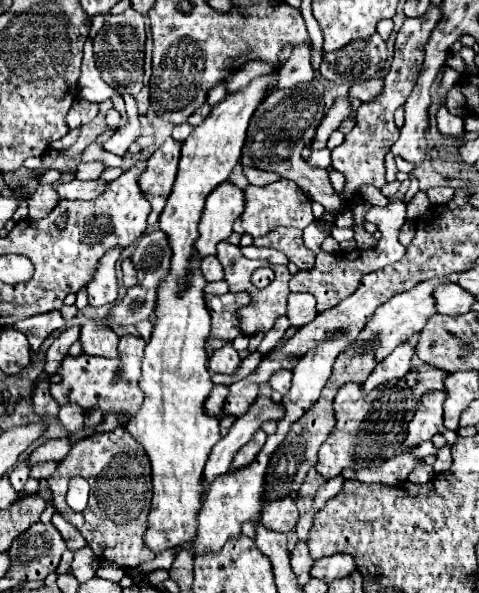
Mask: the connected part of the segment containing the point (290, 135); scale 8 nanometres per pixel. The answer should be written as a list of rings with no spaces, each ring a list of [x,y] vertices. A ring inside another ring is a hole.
[[[316,78],[308,86],[296,86],[286,90],[274,90],[268,94],[268,98],[262,100],[262,104],[256,108],[250,126],[248,136],[242,148],[242,164],[254,166],[260,170],[278,172],[282,178],[294,180],[312,200],[320,202],[326,212],[332,216],[344,212],[346,204],[342,198],[334,192],[328,172],[324,168],[308,166],[306,160],[302,160],[300,152],[306,142],[312,140],[320,120],[324,114],[324,100],[322,100],[322,86],[316,82]]]

